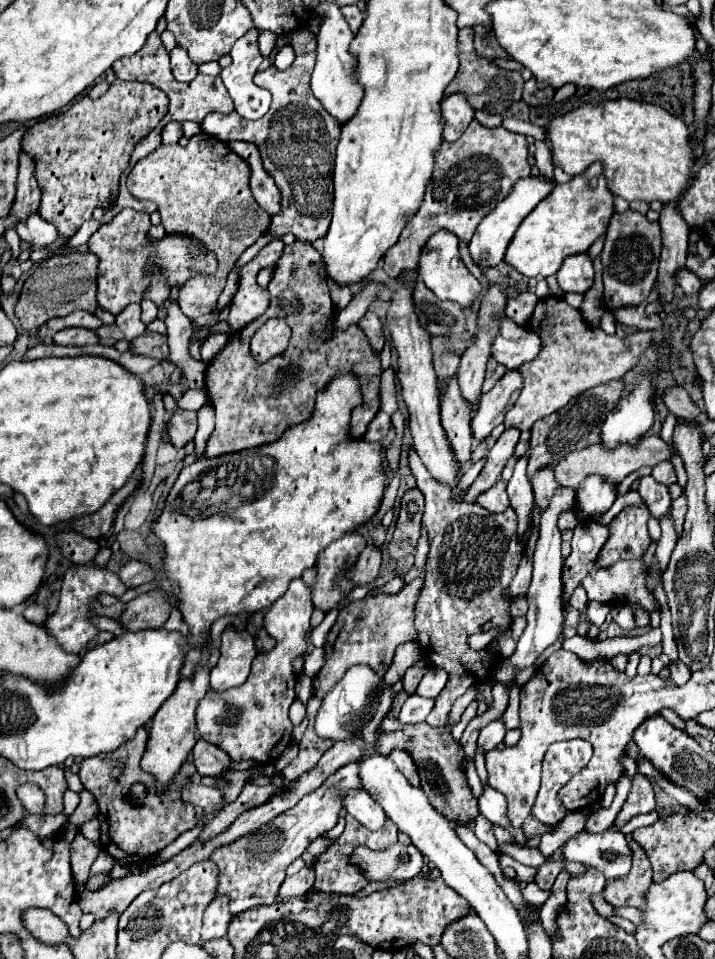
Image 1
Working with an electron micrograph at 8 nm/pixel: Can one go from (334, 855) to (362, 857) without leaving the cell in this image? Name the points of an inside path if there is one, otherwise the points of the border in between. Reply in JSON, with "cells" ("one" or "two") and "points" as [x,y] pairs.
{"cells":"two","points":[[369,882],[360,868],[350,867],[348,861],[350,853],[353,853],[355,848],[362,845],[372,849],[385,849],[387,846],[398,842]]}

